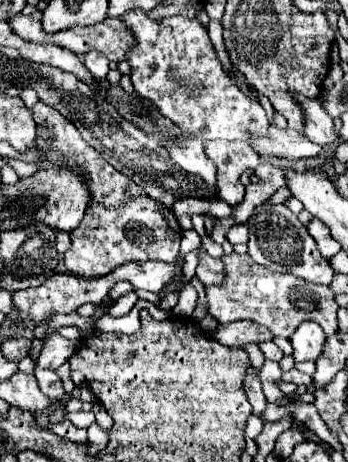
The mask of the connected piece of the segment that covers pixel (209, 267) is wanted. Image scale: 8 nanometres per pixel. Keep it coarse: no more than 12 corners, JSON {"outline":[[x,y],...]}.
{"outline":[[197,248],[197,278],[209,286],[221,280],[223,262]]}

